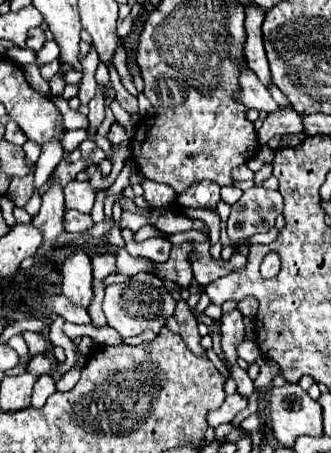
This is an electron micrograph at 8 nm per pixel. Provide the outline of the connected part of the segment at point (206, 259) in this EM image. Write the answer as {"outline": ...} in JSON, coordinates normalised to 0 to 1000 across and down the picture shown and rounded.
{"outline":[[[631,528],[613,536],[583,532],[583,554],[571,558],[571,576],[577,576],[577,594],[583,594],[583,611],[601,629],[631,629],[637,620],[692,607],[698,598],[716,598],[728,589],[740,589],[746,567],[728,558],[710,558],[698,572],[644,572],[631,558]]]}

